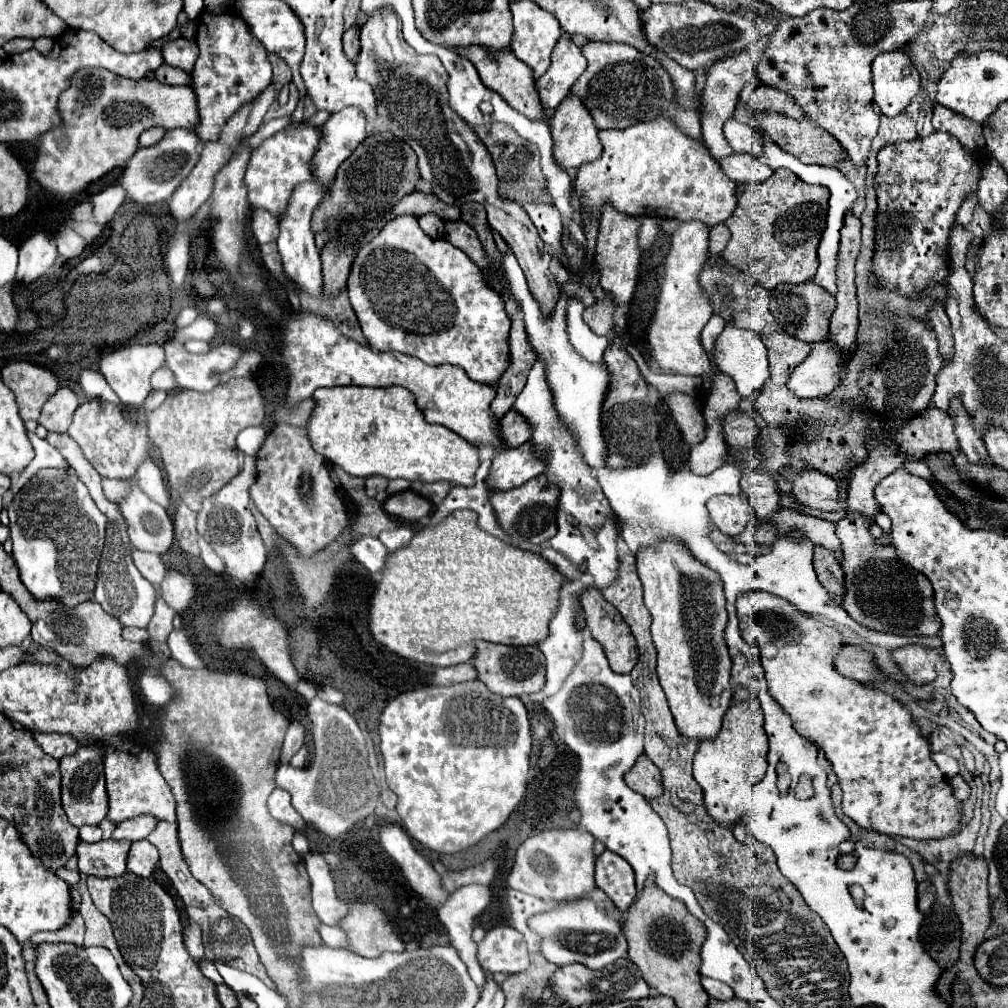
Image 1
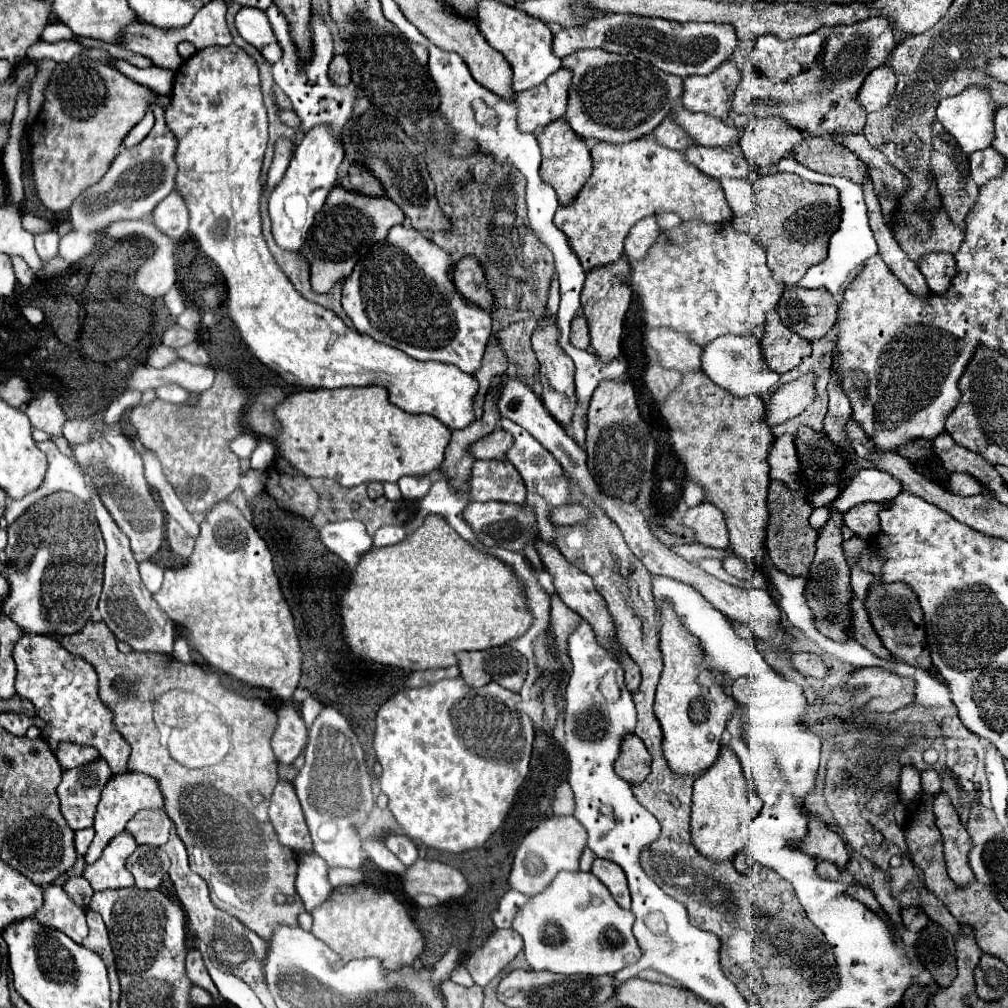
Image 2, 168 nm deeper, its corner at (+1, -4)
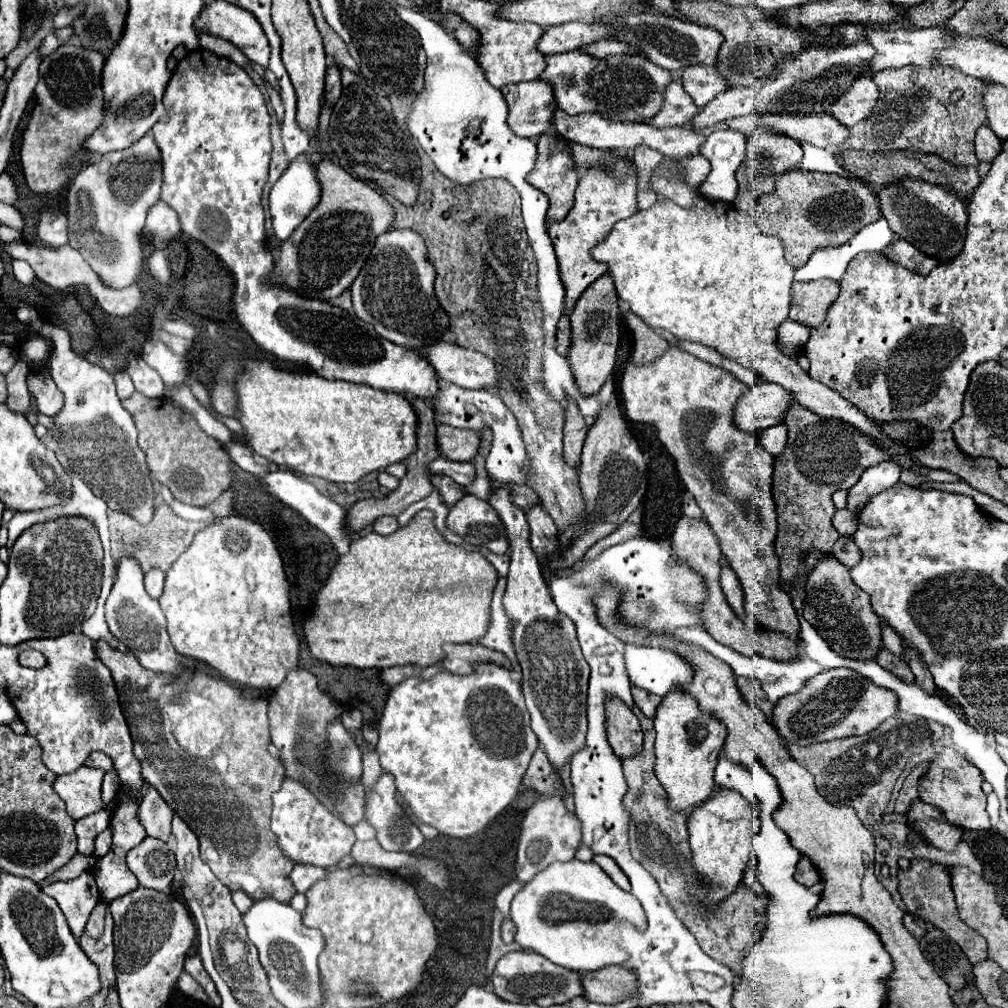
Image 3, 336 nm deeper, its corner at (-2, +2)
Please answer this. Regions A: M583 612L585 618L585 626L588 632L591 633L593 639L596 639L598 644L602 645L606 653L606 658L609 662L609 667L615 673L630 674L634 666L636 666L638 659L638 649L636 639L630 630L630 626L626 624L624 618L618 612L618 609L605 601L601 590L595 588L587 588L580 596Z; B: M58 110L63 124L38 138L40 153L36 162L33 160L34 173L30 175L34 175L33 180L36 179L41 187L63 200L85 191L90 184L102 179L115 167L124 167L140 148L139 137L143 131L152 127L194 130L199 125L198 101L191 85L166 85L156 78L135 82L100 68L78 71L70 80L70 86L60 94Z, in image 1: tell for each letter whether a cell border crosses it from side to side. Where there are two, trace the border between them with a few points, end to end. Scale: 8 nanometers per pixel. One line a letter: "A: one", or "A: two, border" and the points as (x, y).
A: one
B: one

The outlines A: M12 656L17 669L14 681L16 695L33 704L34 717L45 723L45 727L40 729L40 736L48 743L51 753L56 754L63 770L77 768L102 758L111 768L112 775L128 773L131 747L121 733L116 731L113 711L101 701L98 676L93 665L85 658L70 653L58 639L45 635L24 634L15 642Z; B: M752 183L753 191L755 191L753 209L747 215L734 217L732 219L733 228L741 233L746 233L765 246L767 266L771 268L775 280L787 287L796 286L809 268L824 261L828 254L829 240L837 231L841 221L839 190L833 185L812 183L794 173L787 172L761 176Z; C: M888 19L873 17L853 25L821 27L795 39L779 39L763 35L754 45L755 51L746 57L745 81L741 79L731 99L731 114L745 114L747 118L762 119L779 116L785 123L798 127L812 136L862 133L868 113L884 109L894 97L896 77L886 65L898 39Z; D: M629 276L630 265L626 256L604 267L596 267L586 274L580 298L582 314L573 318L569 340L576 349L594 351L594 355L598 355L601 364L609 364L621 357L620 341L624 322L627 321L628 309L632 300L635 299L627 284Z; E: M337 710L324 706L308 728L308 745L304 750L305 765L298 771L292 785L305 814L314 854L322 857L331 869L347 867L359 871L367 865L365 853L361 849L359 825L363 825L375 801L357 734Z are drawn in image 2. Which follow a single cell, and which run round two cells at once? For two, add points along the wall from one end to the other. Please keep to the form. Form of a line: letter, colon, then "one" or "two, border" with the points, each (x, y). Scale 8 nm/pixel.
A: two, border (56, 754), (58, 747), (64, 741), (68, 741), (92, 746), (101, 757)
B: one
C: two, border (885, 65), (877, 66), (864, 79), (858, 89), (857, 102), (867, 113)
D: two, border (582, 313), (588, 326), (590, 349)
E: one

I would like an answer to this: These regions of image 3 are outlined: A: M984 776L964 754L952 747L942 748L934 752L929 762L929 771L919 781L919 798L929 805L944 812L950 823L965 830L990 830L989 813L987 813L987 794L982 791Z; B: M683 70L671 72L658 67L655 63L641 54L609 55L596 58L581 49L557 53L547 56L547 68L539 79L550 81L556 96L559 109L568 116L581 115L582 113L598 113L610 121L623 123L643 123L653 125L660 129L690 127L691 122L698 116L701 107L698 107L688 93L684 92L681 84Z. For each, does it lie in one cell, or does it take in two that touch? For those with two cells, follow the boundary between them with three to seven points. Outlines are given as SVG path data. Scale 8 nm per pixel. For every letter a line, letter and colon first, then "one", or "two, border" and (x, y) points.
A: one
B: two, border (672, 72), (672, 80), (664, 91), (661, 107), (652, 118), (644, 121)

